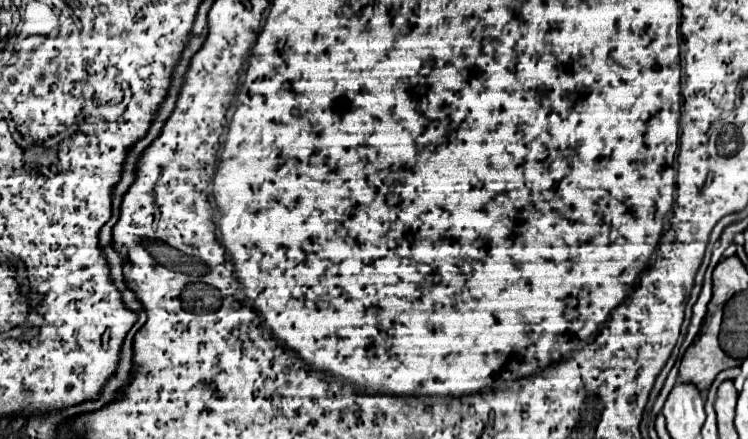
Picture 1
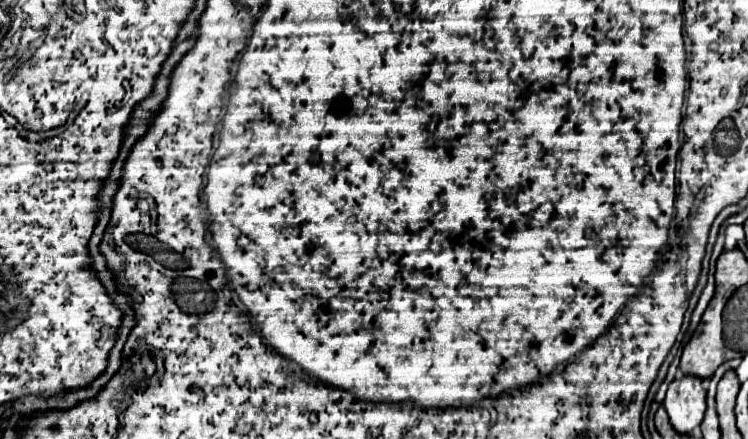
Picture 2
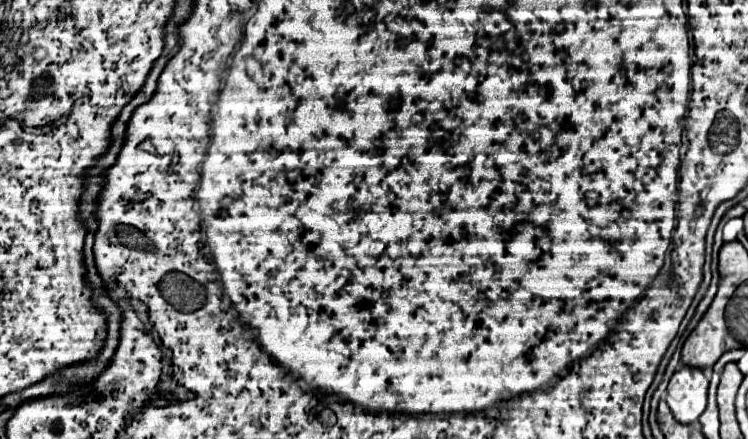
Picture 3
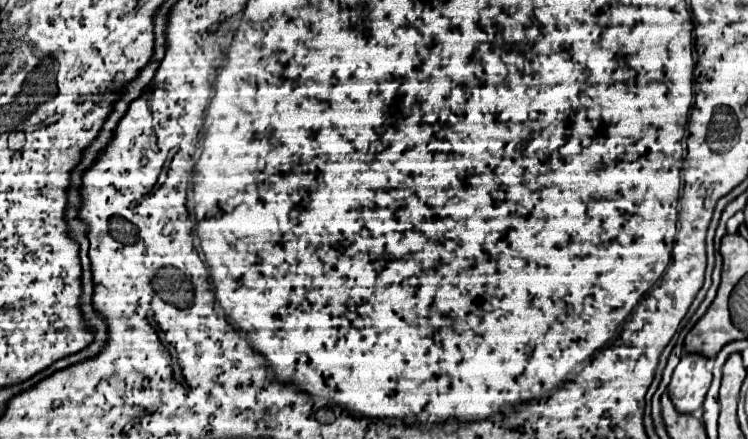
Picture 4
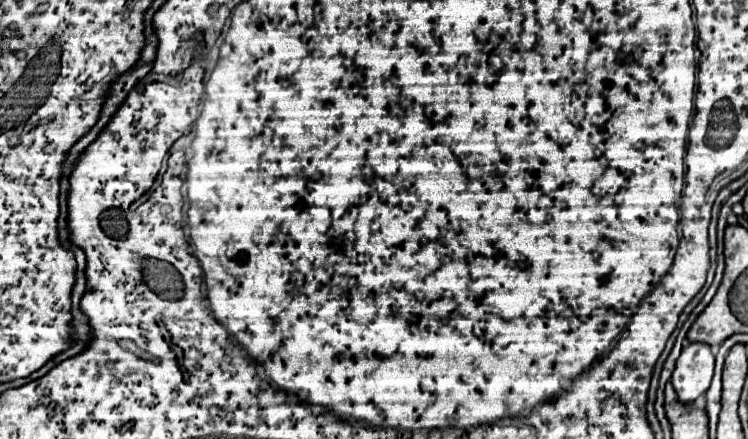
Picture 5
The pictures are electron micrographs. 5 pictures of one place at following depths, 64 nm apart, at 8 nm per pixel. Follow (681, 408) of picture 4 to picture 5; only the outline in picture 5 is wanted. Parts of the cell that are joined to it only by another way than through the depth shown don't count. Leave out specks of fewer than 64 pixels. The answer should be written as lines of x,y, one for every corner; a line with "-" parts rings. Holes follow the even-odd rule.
688,344
672,374
672,386
676,396
684,404
694,404
710,386
714,374
714,354
710,346

